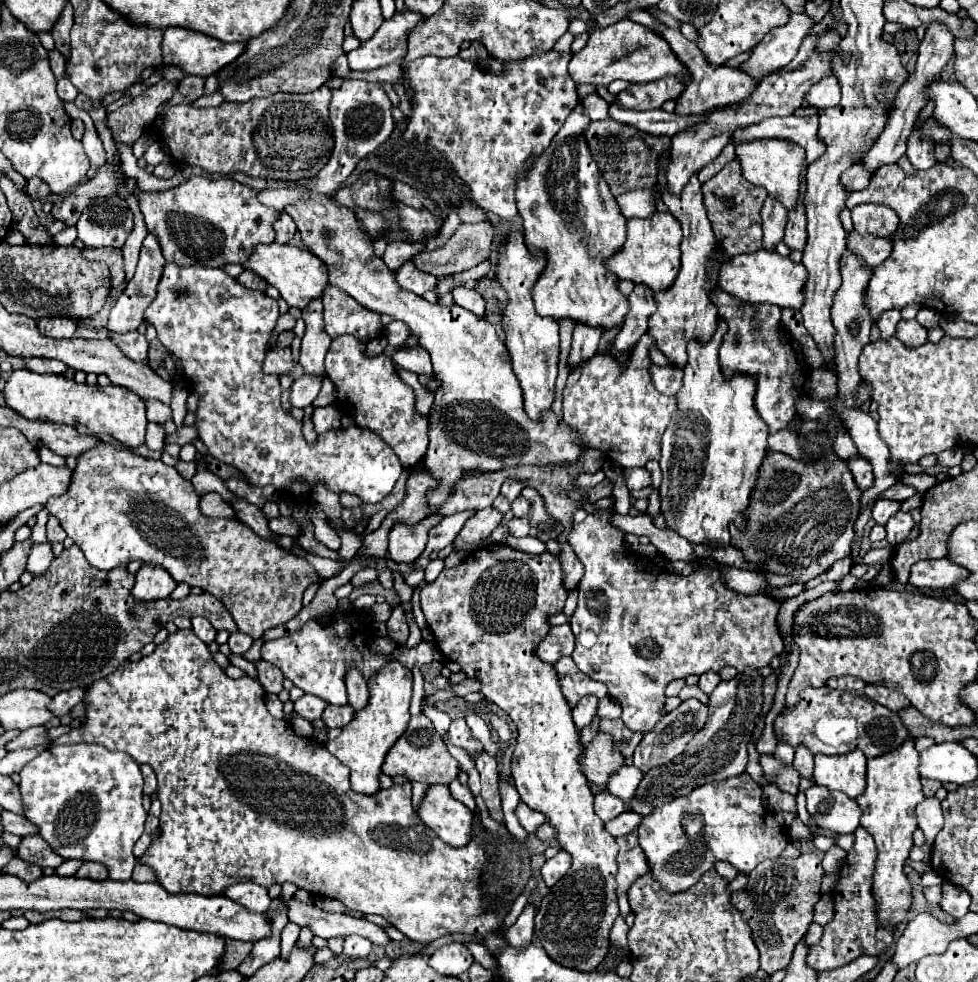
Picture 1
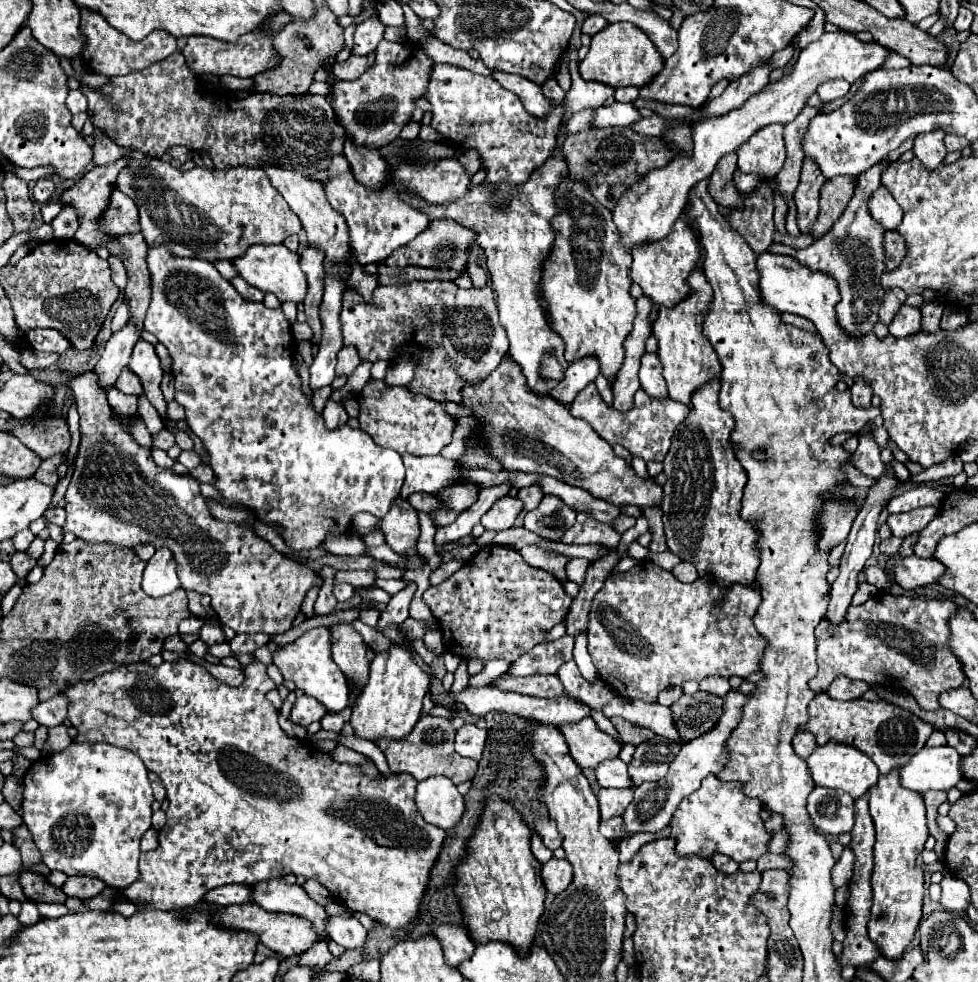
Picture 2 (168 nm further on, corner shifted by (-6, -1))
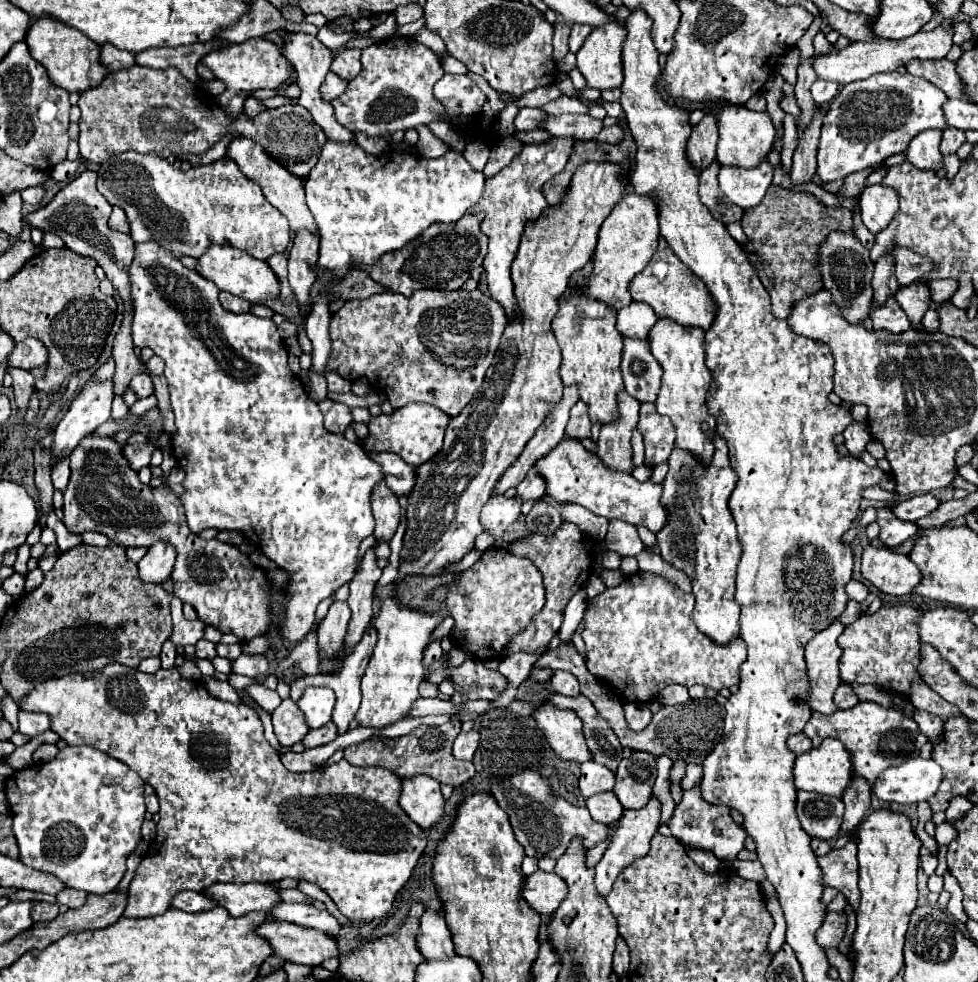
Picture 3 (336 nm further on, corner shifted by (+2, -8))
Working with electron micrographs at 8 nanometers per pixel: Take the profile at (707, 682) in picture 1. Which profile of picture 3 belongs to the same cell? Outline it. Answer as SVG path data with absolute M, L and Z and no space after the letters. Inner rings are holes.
M696 684L696 686L690 686L688 688L688 694L690 694L690 698L716 698L716 690L712 690L712 688L708 688L708 686L700 686L700 684Z

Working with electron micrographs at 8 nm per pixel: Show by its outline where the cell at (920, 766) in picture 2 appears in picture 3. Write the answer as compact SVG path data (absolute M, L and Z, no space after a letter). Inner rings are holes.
M910 758L900 766L882 770L872 792L884 802L916 804L928 800L938 792L942 782L942 768L934 760Z

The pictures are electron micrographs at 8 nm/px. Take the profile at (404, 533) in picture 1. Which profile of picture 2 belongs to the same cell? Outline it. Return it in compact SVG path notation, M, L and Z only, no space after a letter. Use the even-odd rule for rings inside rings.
M398 499L388 515L382 517L382 533L386 537L386 545L390 545L392 551L400 555L416 549L420 537L418 511L414 511L408 501Z

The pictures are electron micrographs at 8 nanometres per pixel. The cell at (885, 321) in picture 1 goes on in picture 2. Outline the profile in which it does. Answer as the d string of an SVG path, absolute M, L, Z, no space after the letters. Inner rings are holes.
M902 289L888 291L884 295L884 303L880 307L880 323L888 325L894 319L894 315L900 311L900 307L904 305L904 301L906 301L906 293Z

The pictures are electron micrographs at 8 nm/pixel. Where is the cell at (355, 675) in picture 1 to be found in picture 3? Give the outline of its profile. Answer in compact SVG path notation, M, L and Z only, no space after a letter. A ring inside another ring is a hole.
M332 602L330 612L318 624L318 648L322 648L330 656L336 656L344 646L348 622L350 622L348 602Z

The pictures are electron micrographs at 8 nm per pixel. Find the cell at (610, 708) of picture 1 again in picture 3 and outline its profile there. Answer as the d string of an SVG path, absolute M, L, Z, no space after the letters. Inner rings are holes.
M550 694L546 700L554 702L554 706L558 708L570 708L580 716L592 760L598 764L604 764L614 772L622 760L622 746L616 734L612 732L610 724L596 712L592 702L586 696L568 698L562 694Z

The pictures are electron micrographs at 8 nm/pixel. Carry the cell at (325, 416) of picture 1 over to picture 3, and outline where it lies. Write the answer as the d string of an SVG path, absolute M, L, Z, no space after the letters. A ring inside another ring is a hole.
M322 400L318 402L320 406L320 412L324 414L324 426L326 430L330 432L344 432L350 422L352 422L352 414L350 414L350 408L346 404L340 404L340 402L334 402L334 400Z

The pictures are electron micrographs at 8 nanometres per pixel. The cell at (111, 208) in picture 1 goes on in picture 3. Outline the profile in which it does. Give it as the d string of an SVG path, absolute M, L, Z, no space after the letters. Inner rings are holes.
M114 206L114 208L112 208L112 214L110 214L110 220L108 220L108 226L110 226L112 230L124 232L124 234L128 234L128 232L130 232L128 218L126 218L124 210L122 210L122 208L118 208L118 206Z

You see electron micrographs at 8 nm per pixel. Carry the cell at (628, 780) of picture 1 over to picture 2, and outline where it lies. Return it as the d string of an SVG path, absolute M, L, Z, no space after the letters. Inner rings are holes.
M608 759L606 763L600 763L596 769L596 777L600 787L616 787L616 789L632 789L628 765L622 759Z

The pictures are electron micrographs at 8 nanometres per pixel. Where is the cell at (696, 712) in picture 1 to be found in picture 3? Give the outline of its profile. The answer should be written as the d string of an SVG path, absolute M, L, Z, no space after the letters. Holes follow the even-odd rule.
M632 752L630 758L624 758L620 762L612 792L626 810L642 808L650 800L654 780L656 762L642 762L642 752Z

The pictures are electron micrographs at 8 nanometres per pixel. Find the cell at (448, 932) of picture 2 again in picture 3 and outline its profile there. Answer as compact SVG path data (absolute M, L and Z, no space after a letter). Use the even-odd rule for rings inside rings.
M426 910L420 916L420 928L418 928L416 942L418 942L418 950L424 958L442 960L442 958L456 956L452 936L450 936L450 930L444 922L442 912Z

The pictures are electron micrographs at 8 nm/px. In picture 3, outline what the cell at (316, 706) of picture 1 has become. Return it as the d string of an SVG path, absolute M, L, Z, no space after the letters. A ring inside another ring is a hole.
M292 698L282 700L282 704L272 712L272 724L282 748L290 748L292 744L302 742L302 738L308 734L304 716Z

